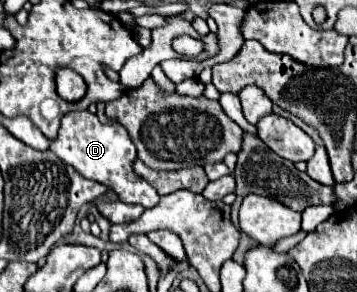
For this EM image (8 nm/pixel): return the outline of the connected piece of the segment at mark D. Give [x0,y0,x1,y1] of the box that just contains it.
[50,110,160,208]

